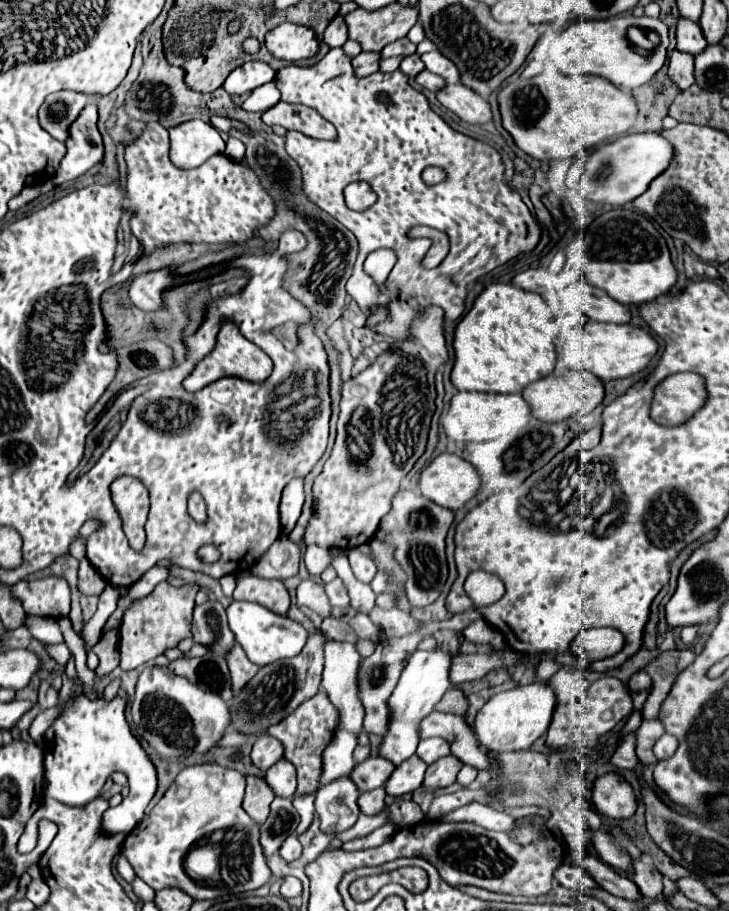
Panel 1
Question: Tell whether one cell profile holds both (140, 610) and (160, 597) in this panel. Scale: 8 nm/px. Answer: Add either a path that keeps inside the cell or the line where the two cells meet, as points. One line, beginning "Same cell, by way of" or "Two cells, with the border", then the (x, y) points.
Same cell, by way of (150, 608)

